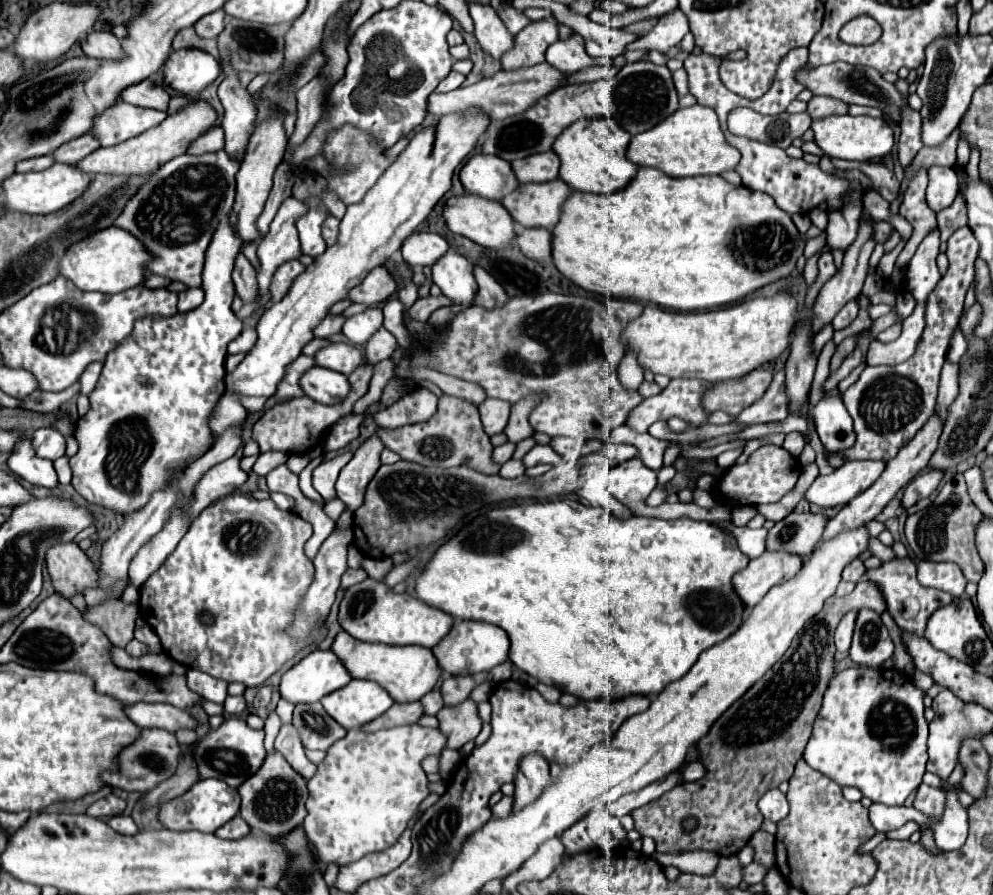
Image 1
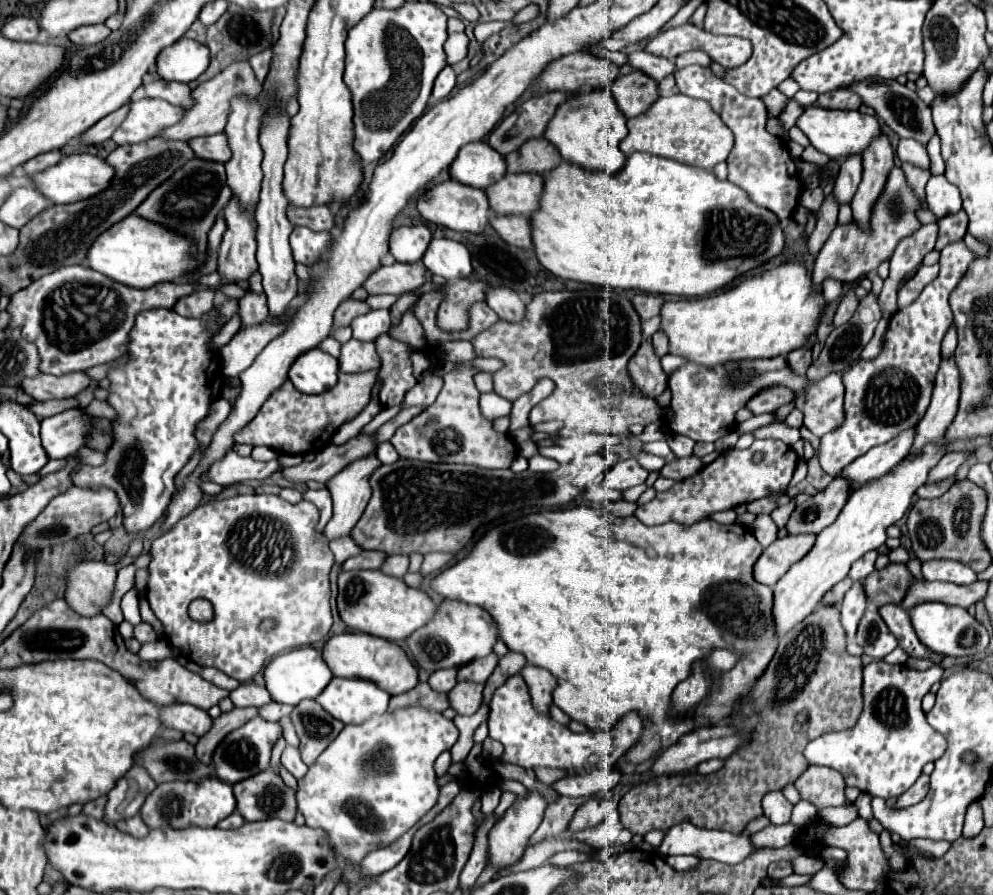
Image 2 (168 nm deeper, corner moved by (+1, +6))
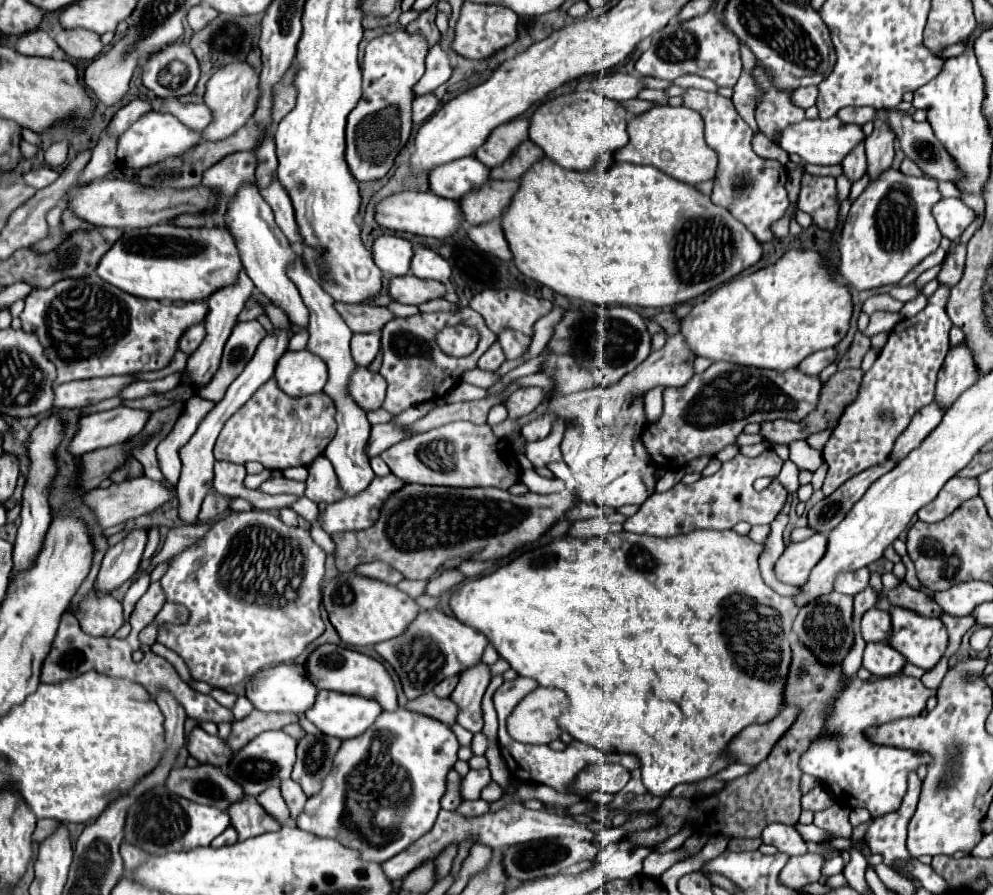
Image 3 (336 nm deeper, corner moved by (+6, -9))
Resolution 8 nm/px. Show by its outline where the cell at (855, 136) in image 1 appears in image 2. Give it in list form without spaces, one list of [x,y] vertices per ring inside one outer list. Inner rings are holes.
[[[807,106],[797,126],[805,132],[809,142],[829,158],[845,158],[851,154],[861,154],[877,136],[881,136],[881,124],[877,116],[861,114],[857,110],[827,110],[819,106]]]

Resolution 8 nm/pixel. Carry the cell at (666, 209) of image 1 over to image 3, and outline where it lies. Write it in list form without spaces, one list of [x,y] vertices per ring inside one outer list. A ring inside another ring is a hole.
[[[544,157],[544,159],[540,159],[540,163],[536,163],[536,167],[532,167],[532,171],[528,171],[528,175],[524,175],[524,179],[520,179],[520,191],[516,191],[516,199],[512,201],[512,207],[508,207],[508,211],[504,211],[502,227],[504,227],[504,237],[508,239],[510,251],[514,255],[514,263],[520,273],[550,287],[552,291],[556,291],[560,295],[570,297],[570,300],[578,299],[602,307],[612,307],[612,305],[668,307],[668,305],[686,303],[686,301],[692,301],[692,299],[704,295],[712,287],[718,287],[720,283],[736,277],[740,271],[752,267],[762,257],[760,243],[740,221],[736,221],[732,215],[728,215],[726,209],[714,205],[710,201],[710,197],[700,193],[696,187],[682,183],[678,179],[672,179],[666,173],[662,173],[650,165],[612,163],[610,167],[596,167],[596,171],[580,173],[580,171],[562,169],[560,165],[556,165],[548,157]]]

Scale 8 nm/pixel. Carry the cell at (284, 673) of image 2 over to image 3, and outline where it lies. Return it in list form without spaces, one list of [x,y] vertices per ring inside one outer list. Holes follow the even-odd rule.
[[[274,665],[268,669],[260,669],[248,683],[246,683],[246,697],[250,703],[264,713],[298,713],[302,715],[306,709],[310,709],[316,701],[318,689],[312,687],[312,681],[308,679],[302,665]]]

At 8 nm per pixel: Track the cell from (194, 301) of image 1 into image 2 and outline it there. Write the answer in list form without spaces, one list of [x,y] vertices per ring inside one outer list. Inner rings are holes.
[[[197,288],[195,292],[179,298],[173,310],[181,316],[201,316],[213,308],[213,296],[211,288]]]

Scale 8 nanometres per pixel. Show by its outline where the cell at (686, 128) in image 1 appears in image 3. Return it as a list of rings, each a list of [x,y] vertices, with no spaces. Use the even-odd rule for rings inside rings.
[[[656,105],[650,111],[636,115],[628,121],[630,141],[626,147],[616,151],[616,161],[628,161],[638,165],[658,167],[662,173],[684,181],[688,185],[698,185],[702,181],[714,179],[718,157],[704,141],[704,121],[702,117],[688,107]]]

